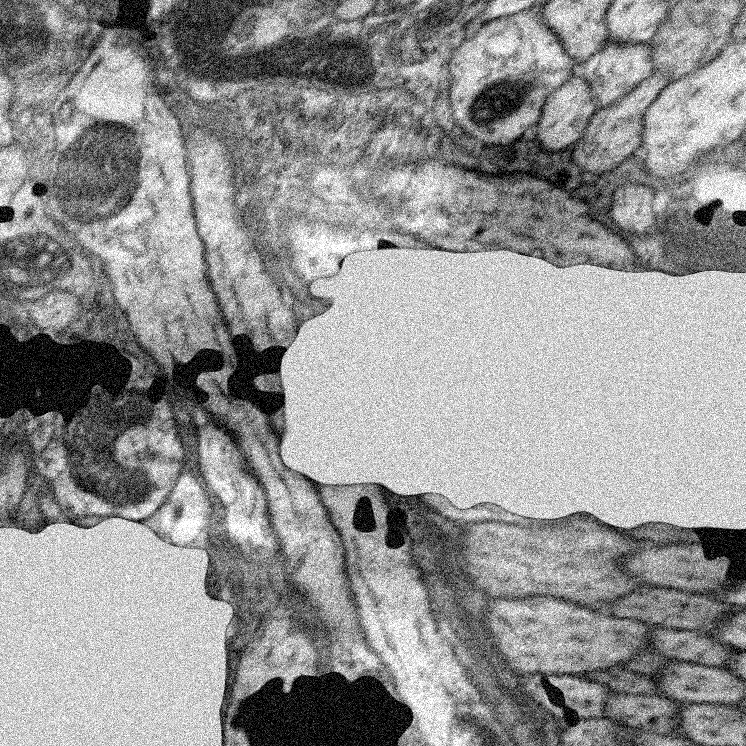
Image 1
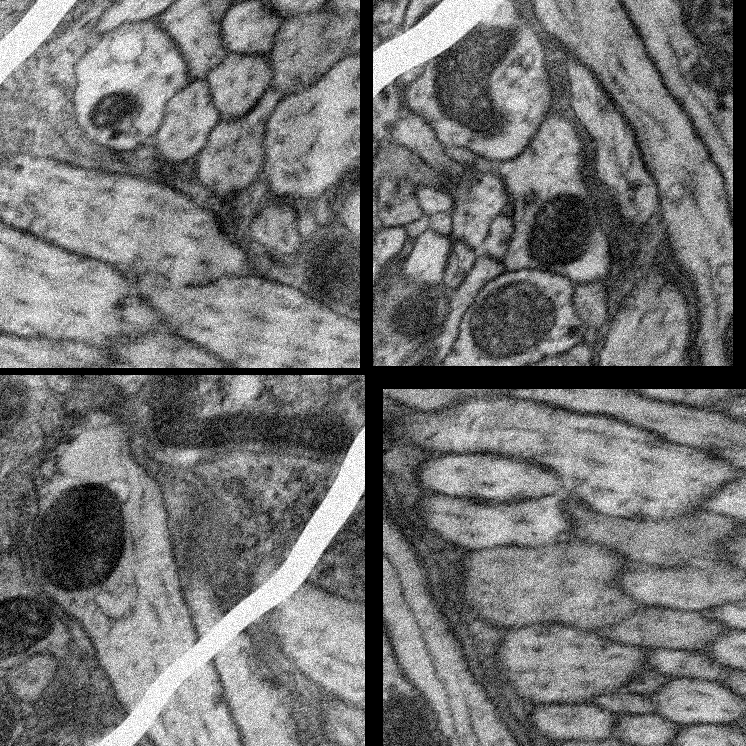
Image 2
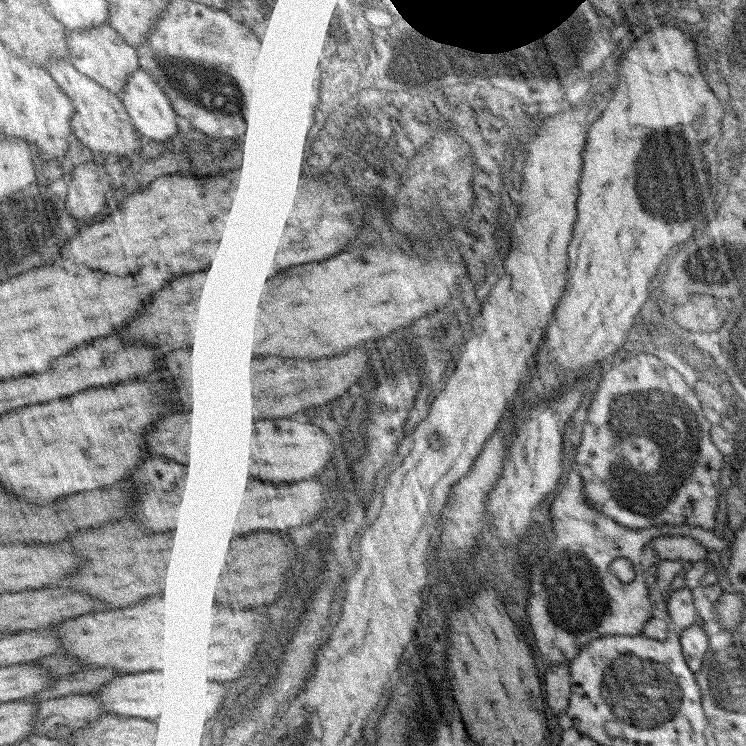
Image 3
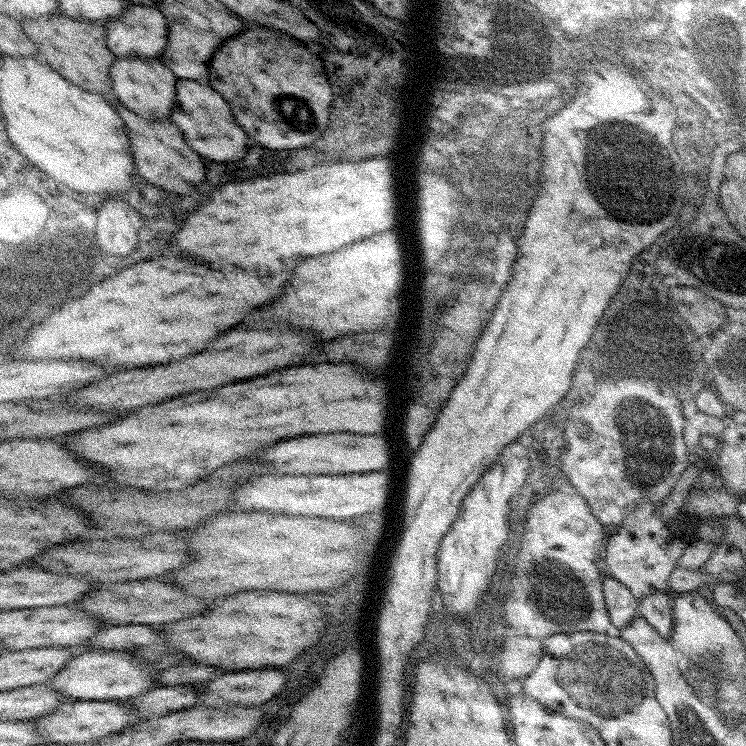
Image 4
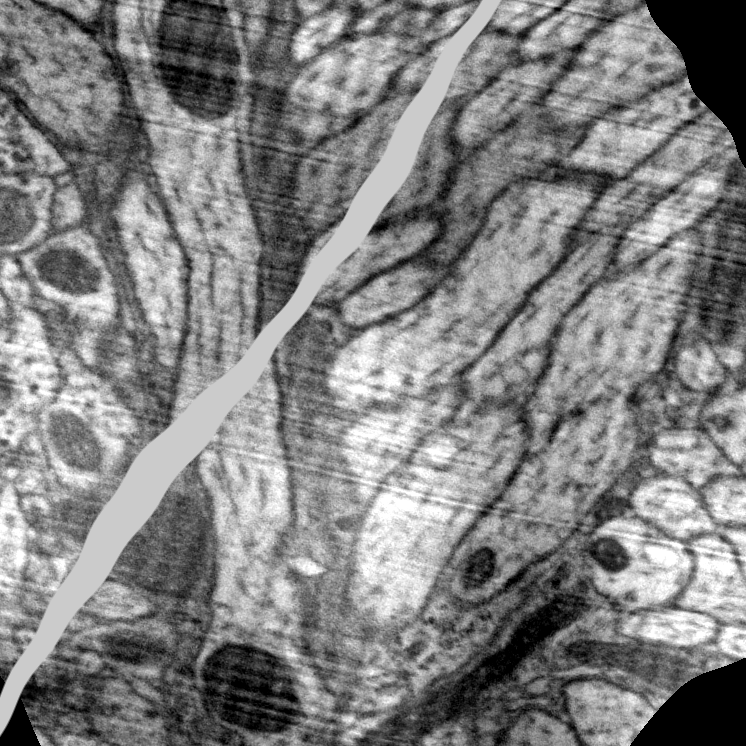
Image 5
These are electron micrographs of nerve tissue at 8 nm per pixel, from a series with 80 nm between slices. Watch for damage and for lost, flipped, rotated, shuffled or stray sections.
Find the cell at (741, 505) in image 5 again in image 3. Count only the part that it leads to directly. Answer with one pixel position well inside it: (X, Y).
(104, 55)

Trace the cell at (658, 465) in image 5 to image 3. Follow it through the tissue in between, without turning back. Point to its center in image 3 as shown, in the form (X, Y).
(100, 120)

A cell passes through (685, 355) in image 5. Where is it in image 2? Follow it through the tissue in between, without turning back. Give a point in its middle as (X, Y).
(274, 229)

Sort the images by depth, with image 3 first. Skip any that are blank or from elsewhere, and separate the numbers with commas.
3, 1, 2, 4, 5

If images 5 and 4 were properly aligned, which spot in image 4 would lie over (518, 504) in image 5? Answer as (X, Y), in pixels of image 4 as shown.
(364, 216)

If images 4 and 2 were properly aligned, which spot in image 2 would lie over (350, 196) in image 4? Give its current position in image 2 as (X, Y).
(54, 194)

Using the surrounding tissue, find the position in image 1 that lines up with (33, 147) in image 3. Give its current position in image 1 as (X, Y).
(686, 153)

